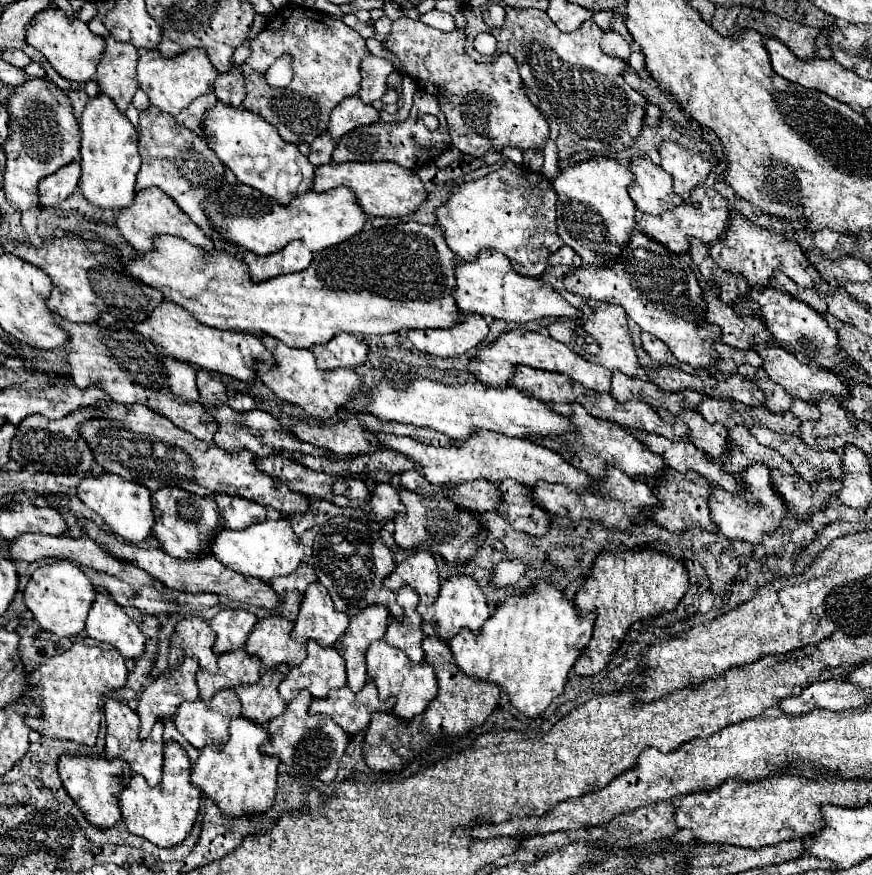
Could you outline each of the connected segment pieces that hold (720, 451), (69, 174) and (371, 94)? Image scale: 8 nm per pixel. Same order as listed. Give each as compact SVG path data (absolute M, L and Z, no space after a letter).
M685 410L685 414L679 414L679 418L689 426L691 442L695 442L699 450L703 450L715 460L719 460L727 452L729 430L725 430L725 426L709 424L705 422L705 418L701 418L699 412L693 410Z
M79 162L67 164L65 168L57 170L49 178L43 178L39 184L41 206L49 208L49 206L55 206L55 204L63 202L65 198L69 198L75 192L79 178L81 178L81 164Z
M369 54L363 64L361 64L361 90L359 90L359 98L365 102L365 104L373 104L375 100L381 100L381 96L385 94L387 90L387 84L385 84L385 78L393 72L393 64L379 58L379 56L373 56Z

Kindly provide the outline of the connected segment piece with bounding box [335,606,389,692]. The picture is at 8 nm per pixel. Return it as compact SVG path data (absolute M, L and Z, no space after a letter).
M367 606L357 616L351 618L347 632L337 642L335 650L343 656L347 664L347 686L359 692L367 682L365 652L371 642L385 636L389 624L389 612L383 606Z

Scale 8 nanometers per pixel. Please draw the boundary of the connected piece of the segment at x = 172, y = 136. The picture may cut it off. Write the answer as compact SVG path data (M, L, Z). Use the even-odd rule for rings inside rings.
M151 106L147 112L141 112L139 120L139 130L141 130L141 170L137 174L137 184L135 190L145 190L151 186L157 186L163 190L177 206L211 238L217 242L227 242L217 230L213 228L211 220L205 216L207 212L201 208L201 202L211 196L223 182L225 182L225 166L223 162L215 156L215 152L207 146L205 140L201 140L195 132L189 128L181 126L175 122L175 118L167 112L161 112L159 108Z

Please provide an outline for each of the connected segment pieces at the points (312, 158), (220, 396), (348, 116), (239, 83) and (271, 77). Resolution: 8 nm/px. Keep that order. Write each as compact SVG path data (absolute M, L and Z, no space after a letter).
M325 132L321 138L317 138L313 144L311 144L311 150L309 150L309 162L313 166L321 166L321 164L329 164L331 162L331 154L335 150L335 142L329 138L329 134Z
M205 370L197 372L197 390L199 390L199 402L207 408L227 403L225 385L218 378L209 376Z
M345 98L339 106L333 108L327 132L337 142L349 130L375 122L379 122L379 112L373 106L365 106L359 98Z
M235 66L229 72L219 74L213 88L215 88L215 96L219 102L239 108L243 98L245 98L245 84L243 84L241 68Z
M283 54L281 58L277 58L267 70L265 70L265 82L271 88L285 88L289 86L291 78L293 78L293 70L291 70L291 56Z

